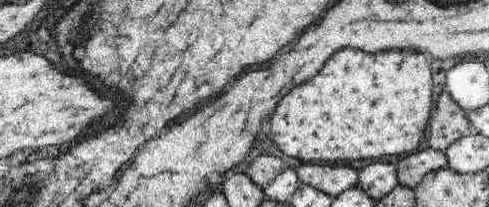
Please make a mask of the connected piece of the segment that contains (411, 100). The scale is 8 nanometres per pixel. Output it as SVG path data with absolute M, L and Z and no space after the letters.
M341 49L325 63L319 75L283 97L271 115L269 137L285 155L299 161L361 161L385 155L401 155L406 151L415 152L419 141L425 137L431 103L433 79L425 55L411 51L385 51L369 55L357 49Z

